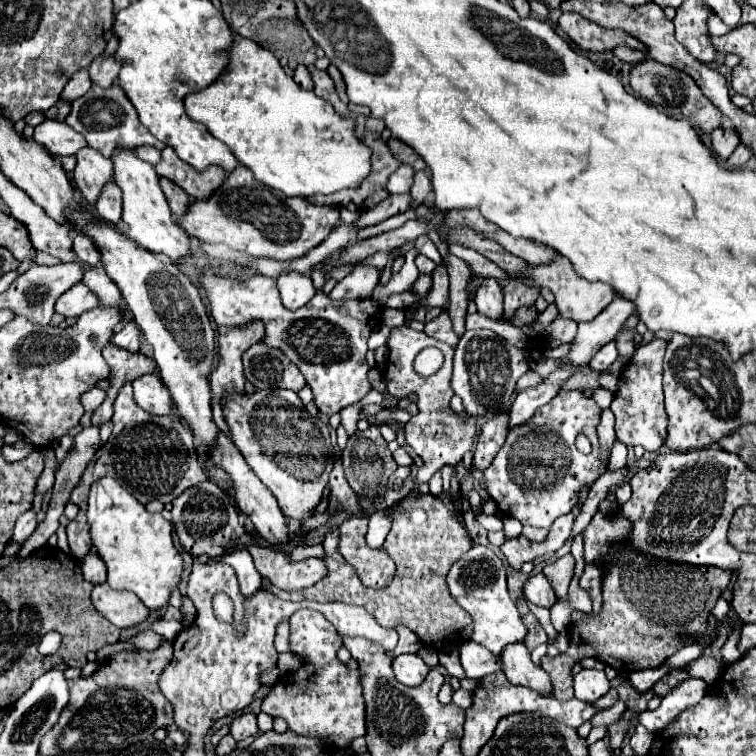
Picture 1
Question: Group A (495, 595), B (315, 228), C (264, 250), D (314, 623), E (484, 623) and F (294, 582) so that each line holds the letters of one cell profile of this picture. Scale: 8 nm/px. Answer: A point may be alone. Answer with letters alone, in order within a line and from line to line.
A E
B C
D
F

